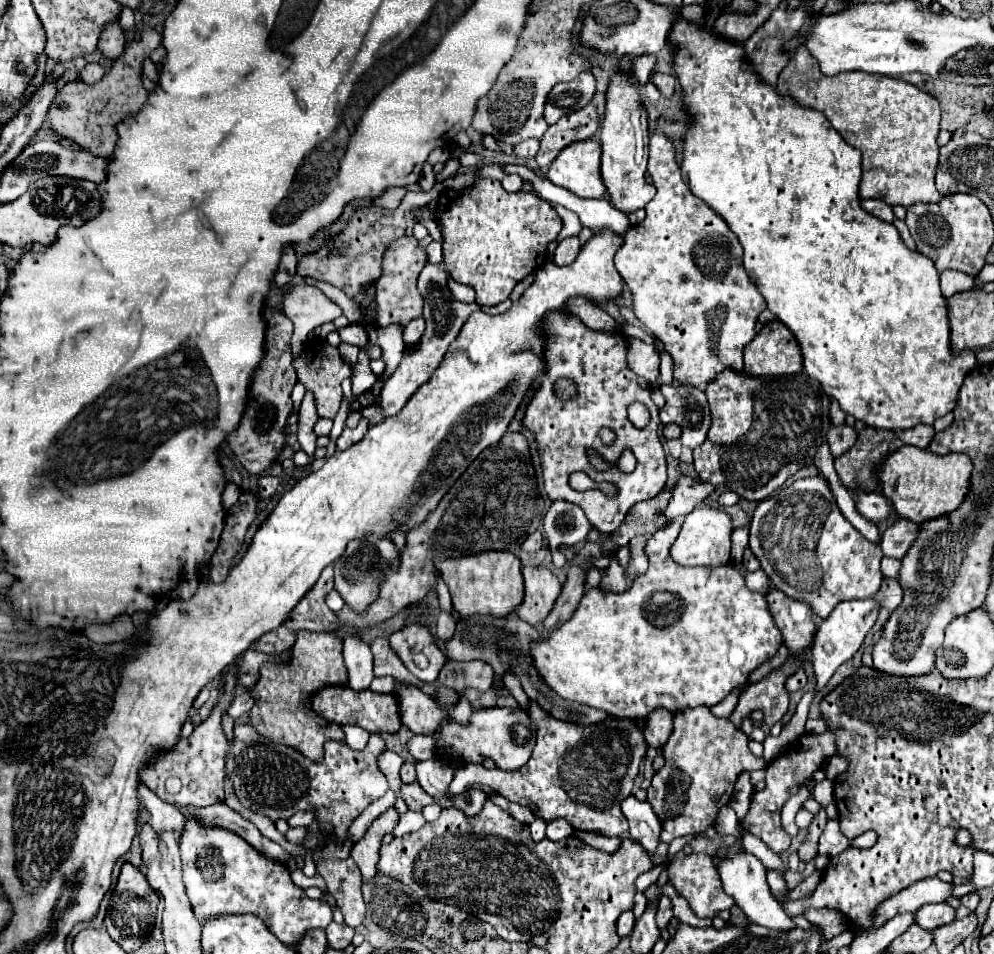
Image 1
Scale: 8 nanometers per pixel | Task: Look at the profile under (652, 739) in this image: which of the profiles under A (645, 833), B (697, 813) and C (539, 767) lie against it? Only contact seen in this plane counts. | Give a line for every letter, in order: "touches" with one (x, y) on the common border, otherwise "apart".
A: apart
B: touches (670, 734)
C: touches (644, 739)

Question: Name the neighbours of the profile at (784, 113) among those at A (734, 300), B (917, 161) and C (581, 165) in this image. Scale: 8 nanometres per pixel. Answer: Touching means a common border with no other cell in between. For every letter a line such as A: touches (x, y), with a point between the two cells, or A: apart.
A: touches (730, 229)
B: touches (834, 129)
C: apart

